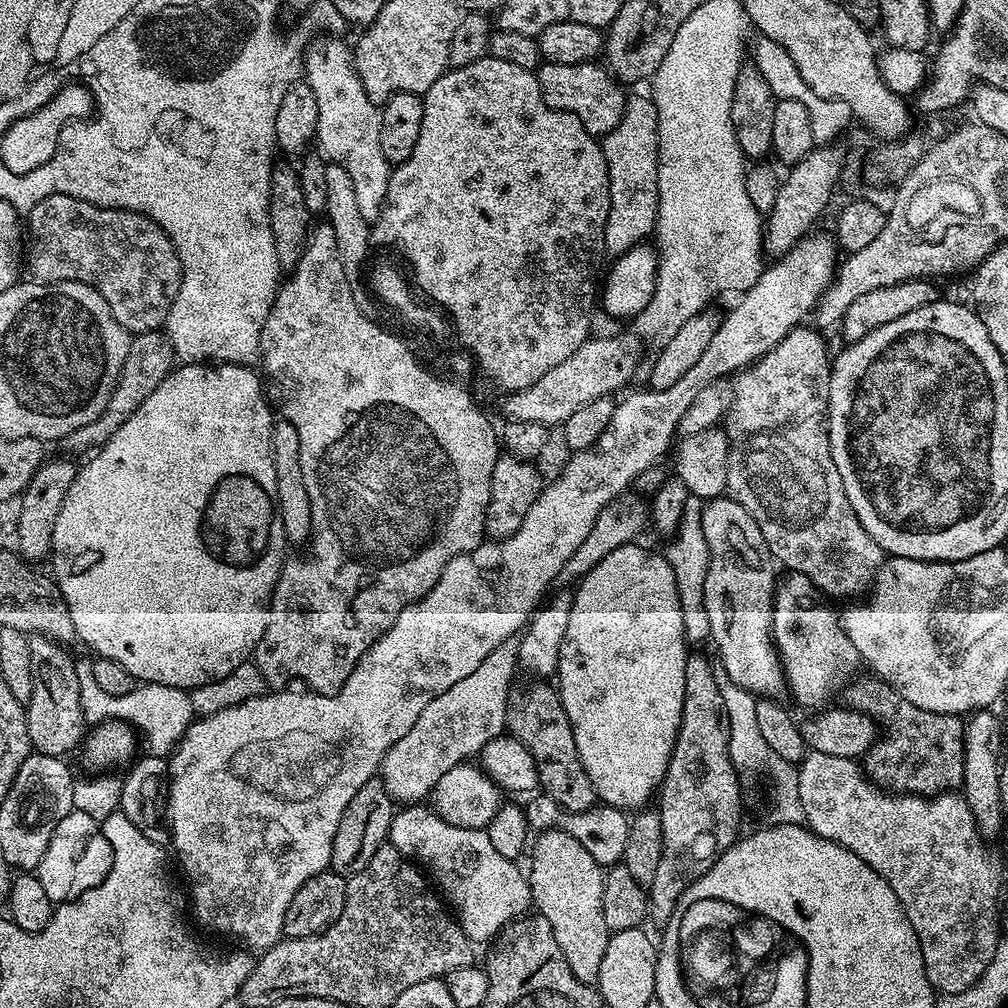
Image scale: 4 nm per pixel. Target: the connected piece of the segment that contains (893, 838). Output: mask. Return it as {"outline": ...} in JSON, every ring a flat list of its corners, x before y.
{"outline":[[809,751,798,765,798,798,803,823,815,836,826,838,862,858,866,866,870,866,898,894,898,902,902,902,902,910,906,910,906,918,910,918,910,926,914,926,914,934,918,934,918,946,922,946,922,962,926,966,926,978,930,986,940,994,949,996,970,990,978,978,982,978,990,969,990,958,994,958,996,945,1002,939,1000,933,1000,860,991,852,989,845,981,836,974,822,974,814,970,814,970,806,964,801,963,795,955,791,945,792,934,797,905,796,893,794,877,788,864,774,864,769,856,760,850,758,834,758,834,754,818,754]]}

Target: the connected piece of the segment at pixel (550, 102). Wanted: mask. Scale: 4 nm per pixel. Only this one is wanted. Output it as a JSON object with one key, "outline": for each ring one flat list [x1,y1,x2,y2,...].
{"outline":[[544,62,535,69,538,90,542,94,542,102,554,110,562,110,574,114,591,136,603,138,614,130,623,118,626,101,625,89,621,87,615,76,600,62]]}

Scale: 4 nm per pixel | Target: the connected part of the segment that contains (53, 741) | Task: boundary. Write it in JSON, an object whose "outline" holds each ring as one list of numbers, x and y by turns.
{"outline":[[29,635,30,670,34,674,34,694,26,705,30,742,35,751,51,756,67,757,81,747,86,735,82,694,78,686,76,660,65,645,49,636]]}

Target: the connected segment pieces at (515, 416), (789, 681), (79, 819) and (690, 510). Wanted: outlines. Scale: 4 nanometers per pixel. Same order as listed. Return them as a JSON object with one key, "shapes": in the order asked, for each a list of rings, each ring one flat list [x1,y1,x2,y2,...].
{"shapes":[[[613,334,589,338,585,344,578,346,578,350,574,350,574,354,570,354,570,358,566,358,566,362,561,362,559,366,554,366,554,370,542,374,542,378,538,378,534,386,507,393,503,397,507,419,518,423,560,426,570,418,570,414,574,414,574,410,586,406,586,402,616,394,631,378,636,370,636,363,640,360,640,352,636,349,637,341,629,336]],[[785,571,777,579,772,599,772,643,784,667,787,691,802,707,812,708,808,710,828,708,862,668,854,642,840,625,837,609,824,603,828,602,806,574]],[[73,810,62,818,62,822,58,822,50,838,50,846,46,846,46,854,42,854,42,862,34,869,34,874,38,882,42,882,53,905,59,906,77,900,86,894,86,890,102,883,111,865,112,844,106,842,97,820,90,818,90,814]],[[689,498,684,503,682,522,676,527,674,535,667,541,668,549,662,555,670,570,674,570,674,582,678,586,678,602,682,606,684,638,689,645,700,646,712,635,710,614,706,614,706,570,710,566,710,550,706,546,706,534,702,534,702,510,704,504,699,499]]]}

